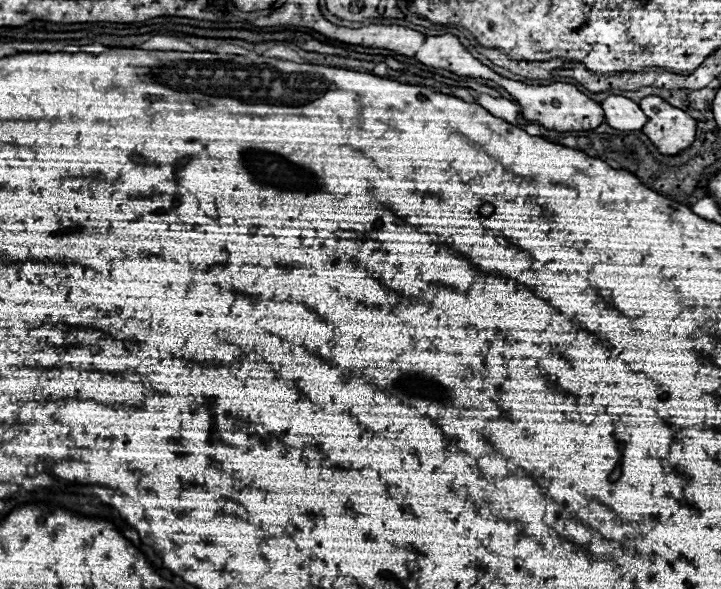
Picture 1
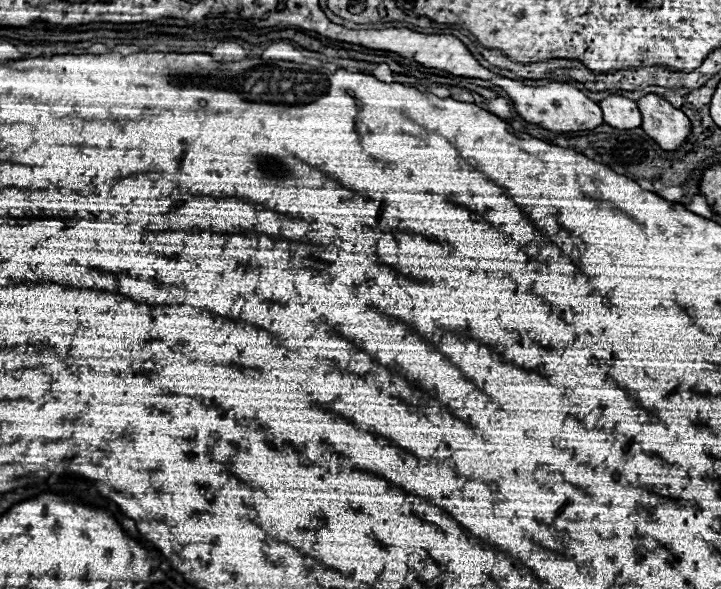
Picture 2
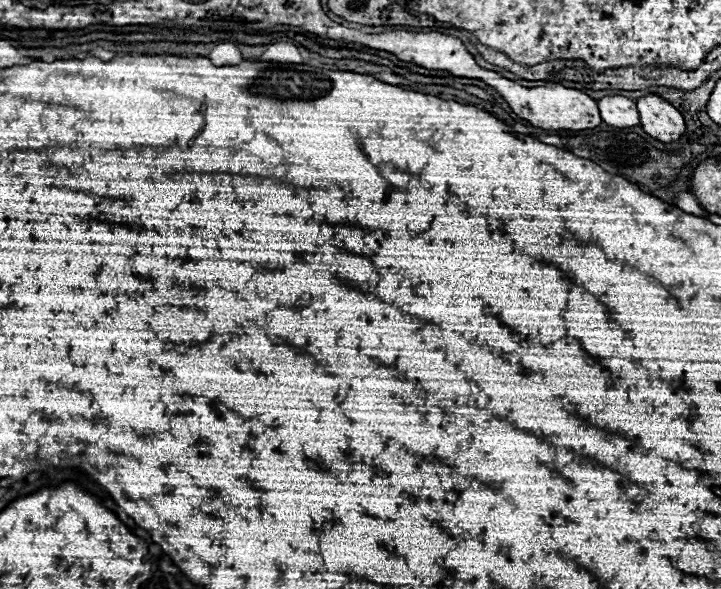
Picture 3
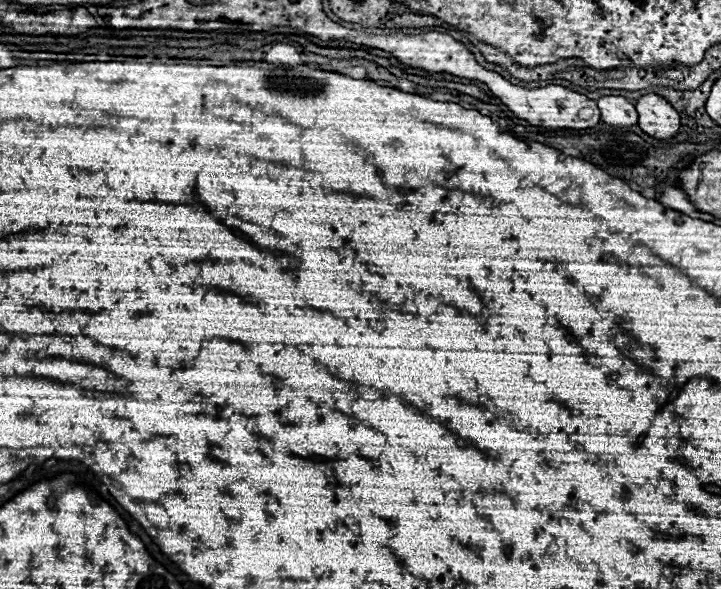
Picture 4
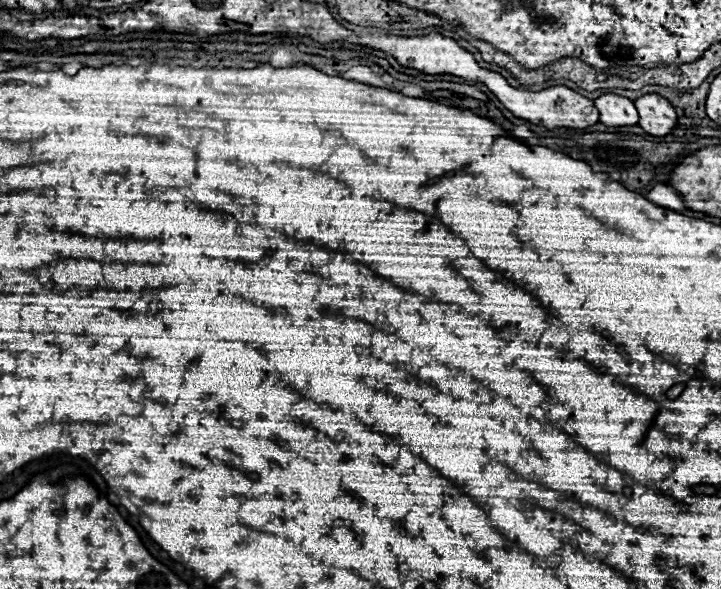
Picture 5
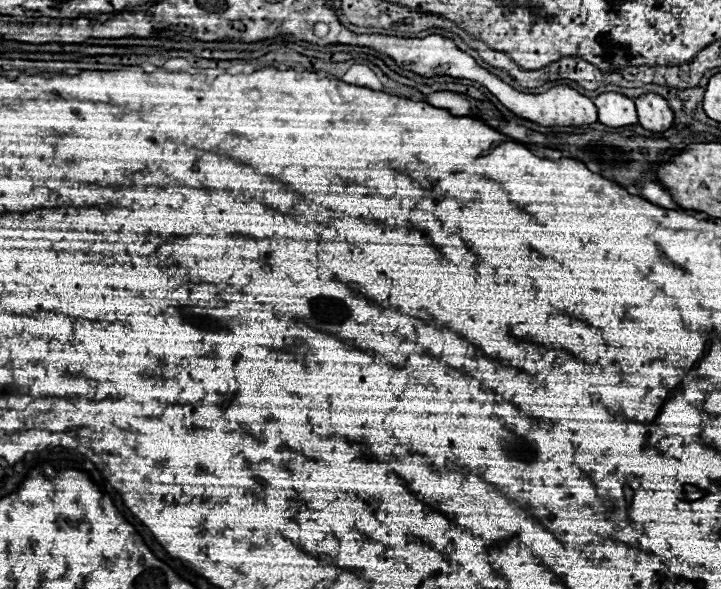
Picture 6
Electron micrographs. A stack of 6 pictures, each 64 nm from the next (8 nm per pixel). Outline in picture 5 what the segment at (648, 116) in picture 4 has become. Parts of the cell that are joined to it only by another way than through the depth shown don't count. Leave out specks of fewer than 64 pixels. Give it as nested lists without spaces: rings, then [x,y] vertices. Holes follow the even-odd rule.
[[[644,94],[634,100],[634,106],[640,114],[638,126],[652,136],[666,136],[678,122],[678,116],[670,102],[658,94]]]

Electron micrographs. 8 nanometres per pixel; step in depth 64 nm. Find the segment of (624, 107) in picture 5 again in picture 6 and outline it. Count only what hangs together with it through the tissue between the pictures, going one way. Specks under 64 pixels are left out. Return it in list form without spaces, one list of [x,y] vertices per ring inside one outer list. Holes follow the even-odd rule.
[[[604,92],[594,100],[594,104],[598,108],[598,120],[606,126],[620,128],[638,122],[632,98],[626,98],[616,92]]]

